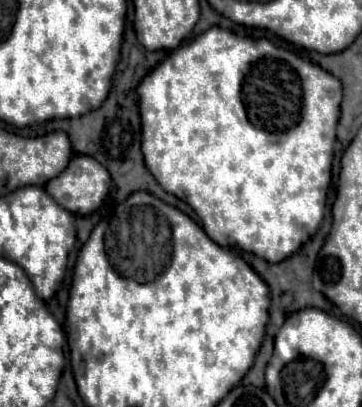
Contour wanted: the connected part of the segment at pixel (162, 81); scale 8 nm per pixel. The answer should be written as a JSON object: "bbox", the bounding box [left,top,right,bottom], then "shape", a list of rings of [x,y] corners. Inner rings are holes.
{"bbox":[137,26,341,262],"shape":[[[213,26],[207,32],[199,34],[191,42],[179,46],[171,56],[167,56],[155,70],[151,70],[137,88],[139,94],[139,114],[141,114],[141,152],[149,172],[155,180],[177,198],[185,200],[201,218],[203,230],[211,240],[221,246],[239,246],[247,252],[257,254],[267,262],[281,262],[295,254],[303,242],[307,242],[319,228],[323,220],[323,210],[327,202],[327,188],[331,182],[331,158],[333,158],[333,144],[335,144],[335,126],[339,120],[339,104],[341,104],[341,82],[311,64],[297,54],[275,46],[267,38],[245,38],[237,36],[231,30]]]}

